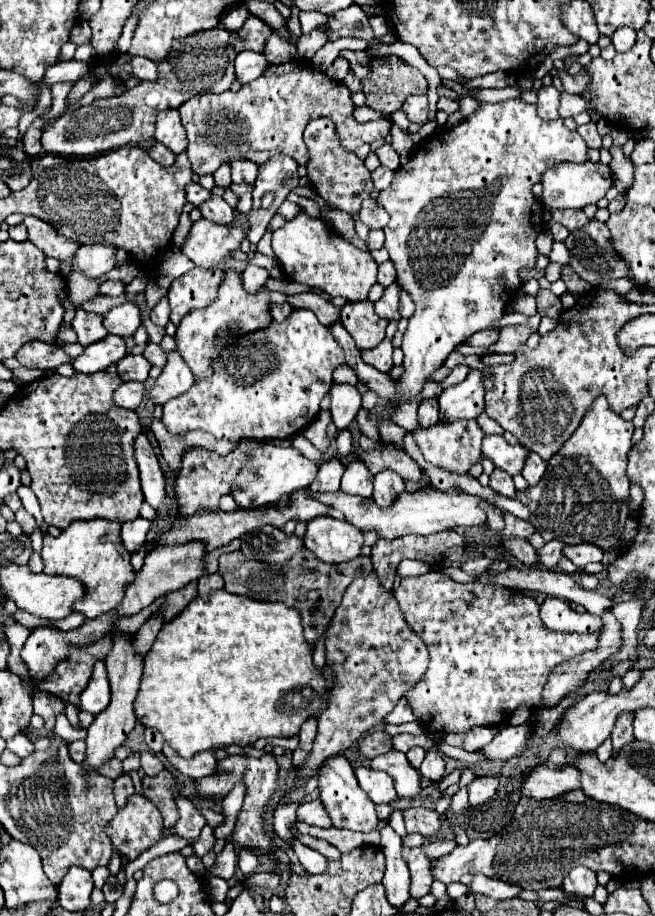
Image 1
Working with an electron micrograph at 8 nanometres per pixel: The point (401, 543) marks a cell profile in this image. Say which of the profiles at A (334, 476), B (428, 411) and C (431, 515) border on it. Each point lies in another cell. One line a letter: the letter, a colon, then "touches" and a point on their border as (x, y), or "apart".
A: apart
B: apart
C: touches (416, 534)

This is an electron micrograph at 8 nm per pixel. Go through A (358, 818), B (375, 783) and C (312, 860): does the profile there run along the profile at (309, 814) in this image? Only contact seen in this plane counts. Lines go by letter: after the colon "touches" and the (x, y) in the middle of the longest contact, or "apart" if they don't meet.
A: touches (325, 811)
B: apart
C: apart

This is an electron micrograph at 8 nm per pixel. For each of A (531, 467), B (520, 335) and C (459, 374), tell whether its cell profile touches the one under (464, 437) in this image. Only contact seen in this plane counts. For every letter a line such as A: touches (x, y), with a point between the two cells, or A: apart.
A: apart
B: apart
C: apart

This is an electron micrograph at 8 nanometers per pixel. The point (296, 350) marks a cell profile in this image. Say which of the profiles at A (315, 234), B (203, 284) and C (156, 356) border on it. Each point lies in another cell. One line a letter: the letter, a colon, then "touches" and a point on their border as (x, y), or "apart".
A: apart
B: apart
C: apart

